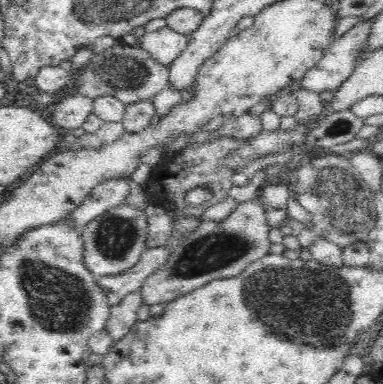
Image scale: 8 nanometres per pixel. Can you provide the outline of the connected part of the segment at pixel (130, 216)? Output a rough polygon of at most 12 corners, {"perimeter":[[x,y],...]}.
{"perimeter":[[123,203],[83,228],[97,281],[147,249],[144,211]]}

